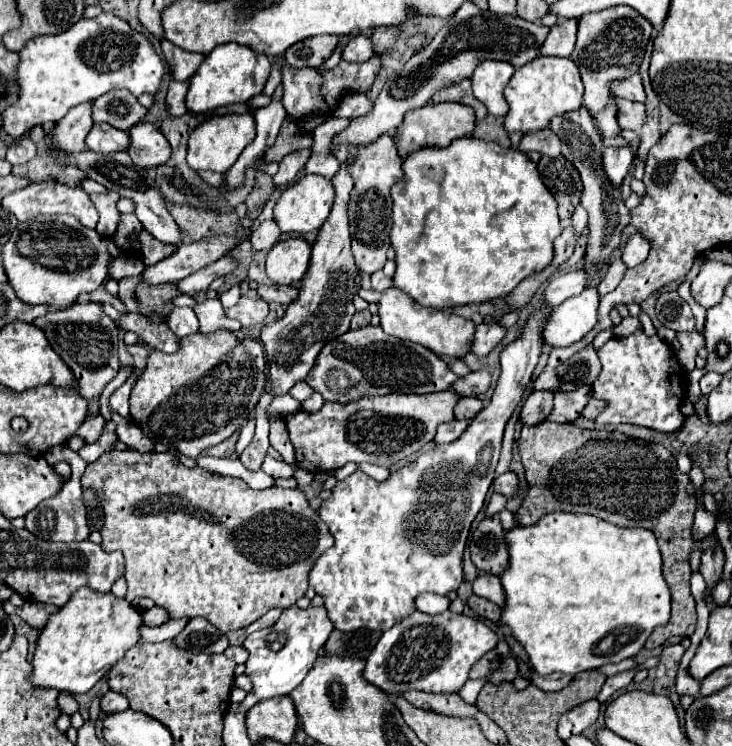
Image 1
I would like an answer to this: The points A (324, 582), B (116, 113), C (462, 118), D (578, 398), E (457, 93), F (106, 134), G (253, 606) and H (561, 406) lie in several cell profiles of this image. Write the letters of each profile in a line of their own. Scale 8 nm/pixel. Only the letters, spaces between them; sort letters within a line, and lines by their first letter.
A
B
C
D H
E
F
G

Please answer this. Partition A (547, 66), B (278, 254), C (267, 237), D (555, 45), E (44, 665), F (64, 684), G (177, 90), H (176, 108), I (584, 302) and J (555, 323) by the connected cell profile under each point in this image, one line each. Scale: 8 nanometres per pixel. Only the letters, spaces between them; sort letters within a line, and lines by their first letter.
A
B
C
D
E F
G H
I J

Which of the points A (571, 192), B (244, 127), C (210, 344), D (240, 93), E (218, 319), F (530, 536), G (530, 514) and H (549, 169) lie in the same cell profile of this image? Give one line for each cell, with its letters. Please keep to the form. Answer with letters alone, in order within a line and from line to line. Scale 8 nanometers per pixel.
A H
B
C
D
E
F
G

